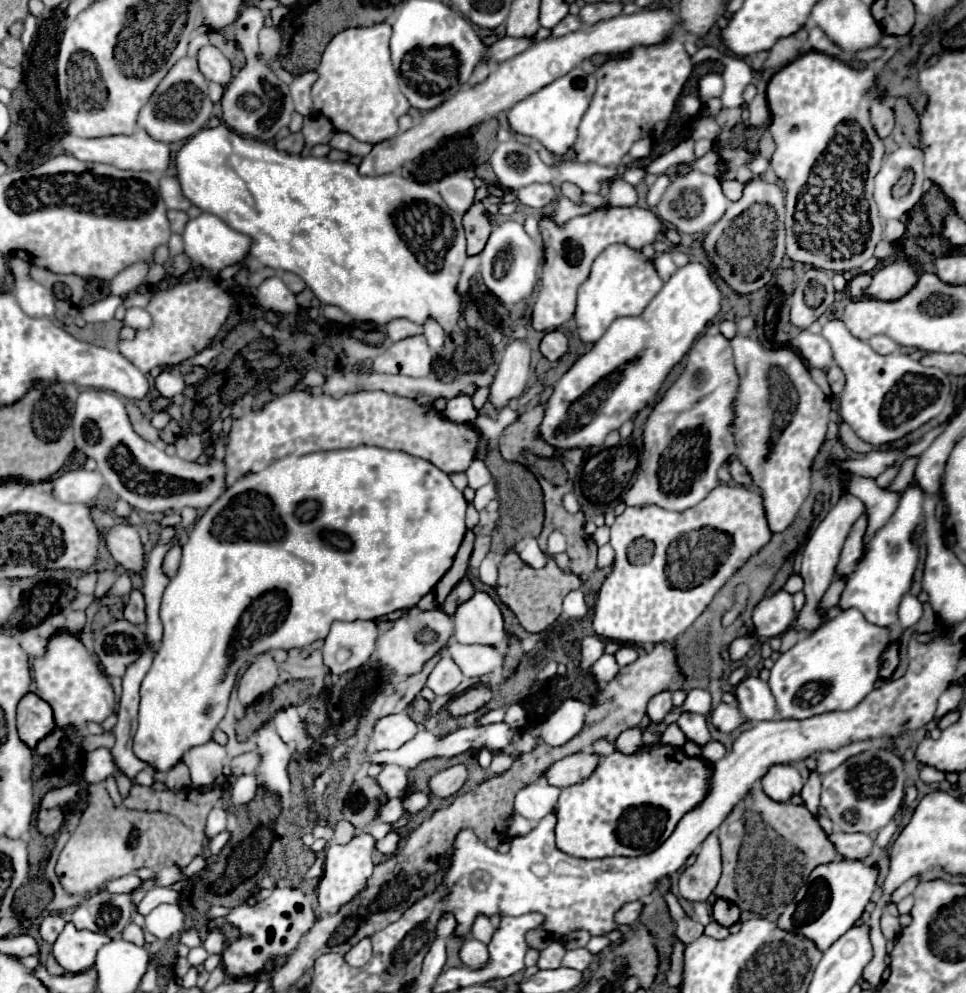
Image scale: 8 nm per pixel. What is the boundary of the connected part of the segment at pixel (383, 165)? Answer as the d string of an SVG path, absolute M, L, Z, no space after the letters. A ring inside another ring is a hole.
M639 10L631 16L617 16L611 20L603 20L593 26L583 26L577 32L559 36L559 38L547 38L541 42L535 42L531 48L521 52L519 56L513 56L511 60L501 62L485 82L477 86L467 86L459 90L455 96L439 104L439 108L433 108L431 112L423 112L421 120L407 132L403 132L397 138L385 140L381 144L375 144L375 148L363 158L359 164L359 172L365 176L375 176L375 174L387 174L399 170L405 162L415 162L421 158L423 152L435 148L439 140L445 136L465 132L471 126L485 122L489 118L495 118L499 112L509 110L529 94L535 94L543 86L551 84L553 80L565 76L571 68L579 66L585 58L591 58L593 54L621 54L633 46L639 44L657 44L661 42L667 34L673 32L675 26L675 14L669 10Z

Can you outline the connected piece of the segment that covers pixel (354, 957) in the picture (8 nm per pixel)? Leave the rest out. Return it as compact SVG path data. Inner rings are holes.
M363 940L363 942L355 944L351 948L351 952L345 954L345 960L351 966L363 966L363 964L367 964L369 958L371 958L371 944L369 944L369 940Z

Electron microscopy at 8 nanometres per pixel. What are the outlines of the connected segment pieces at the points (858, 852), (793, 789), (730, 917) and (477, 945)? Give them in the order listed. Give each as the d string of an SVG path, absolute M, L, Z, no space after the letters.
M835 830L829 834L829 840L837 852L849 860L865 860L871 856L873 840L867 834L847 834Z
M773 764L761 778L763 792L777 802L787 802L793 794L799 794L803 784L805 780L797 772L795 764Z
M717 900L713 904L713 920L717 920L721 926L731 926L739 922L739 914L739 908L729 900Z
M467 938L459 950L459 958L469 968L481 968L487 962L487 946L475 938Z

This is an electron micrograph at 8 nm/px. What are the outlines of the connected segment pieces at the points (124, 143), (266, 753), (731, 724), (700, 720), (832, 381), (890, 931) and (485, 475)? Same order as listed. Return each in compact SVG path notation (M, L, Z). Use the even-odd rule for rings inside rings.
M143 128L135 130L129 136L103 136L103 138L77 138L69 132L63 132L63 136L59 138L59 146L85 162L105 162L105 164L113 164L117 168L123 170L149 170L149 172L165 172L171 158L169 158L169 146L165 142L157 142L151 136L147 136L147 132L143 132Z
M279 734L271 738L261 738L257 744L261 766L259 766L259 780L261 786L269 788L275 794L283 794L289 788L289 776L287 776L287 764L291 760L291 754L287 752L283 740L279 740Z
M719 704L719 706L713 710L711 722L715 724L715 728L717 728L719 732L733 732L733 730L737 730L741 724L745 724L745 722L749 722L749 720L741 714L739 706Z
M683 712L677 720L677 726L685 732L685 736L693 742L697 742L699 746L703 746L705 742L711 740L709 728L707 728L707 720L703 714L693 714L693 712Z
M831 366L831 368L827 370L827 380L829 380L829 386L831 386L833 394L839 396L841 390L843 390L843 384L845 384L845 376L843 376L843 372L841 372L837 366Z
M885 912L885 914L881 916L881 930L883 930L883 934L885 934L887 940L893 940L893 938L899 934L899 930L901 930L899 918L895 918L895 916L891 916L891 914Z
M473 460L473 464L467 468L465 474L467 474L469 486L475 488L475 490L489 484L489 482L493 482L493 478L489 474L489 468L487 468L487 464L483 460Z

